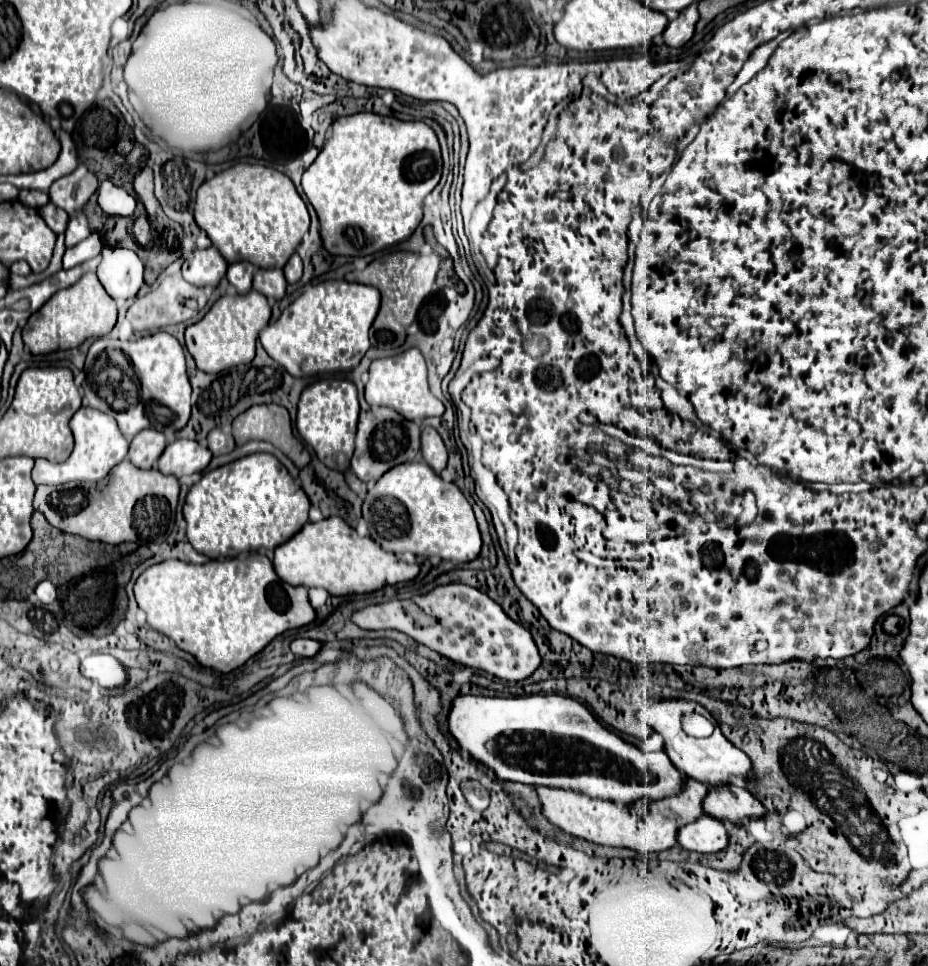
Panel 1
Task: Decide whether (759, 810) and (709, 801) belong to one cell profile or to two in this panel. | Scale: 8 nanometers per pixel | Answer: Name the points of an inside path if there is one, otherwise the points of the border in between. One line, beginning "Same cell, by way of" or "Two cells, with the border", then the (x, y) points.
Same cell, by way of (758, 810)

